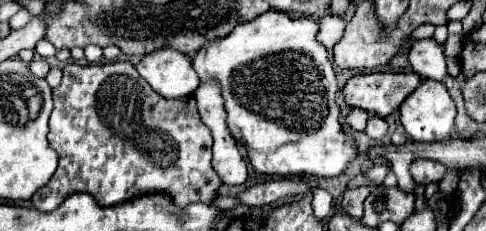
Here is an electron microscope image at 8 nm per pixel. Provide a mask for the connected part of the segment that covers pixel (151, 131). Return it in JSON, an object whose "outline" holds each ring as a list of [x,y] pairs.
{"outline":[[[116,60],[116,62],[104,62],[104,64],[66,64],[64,66],[64,76],[62,76],[62,82],[60,86],[54,90],[54,110],[52,110],[52,116],[50,116],[50,134],[48,134],[48,142],[50,146],[56,150],[58,154],[58,170],[56,174],[52,176],[52,180],[40,188],[40,192],[36,192],[36,196],[32,198],[32,204],[36,210],[40,212],[52,212],[56,210],[70,194],[90,194],[96,198],[96,202],[102,206],[102,208],[108,208],[108,206],[114,206],[114,204],[120,204],[124,200],[132,200],[136,196],[144,196],[144,194],[168,194],[172,198],[172,202],[180,208],[188,206],[188,204],[194,204],[194,202],[210,202],[218,196],[218,188],[222,186],[222,180],[216,176],[216,172],[212,170],[212,134],[208,130],[208,126],[200,120],[200,114],[198,114],[198,108],[196,108],[196,100],[194,96],[182,96],[182,98],[164,98],[160,94],[156,94],[148,84],[146,80],[138,74],[138,70],[134,68],[132,62],[128,60]]]}

